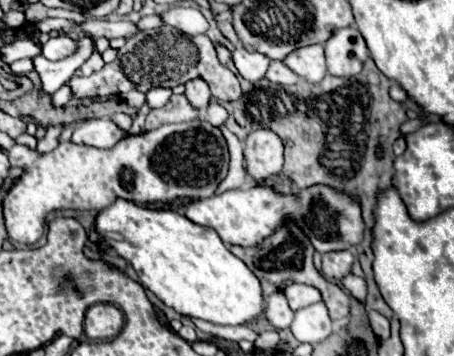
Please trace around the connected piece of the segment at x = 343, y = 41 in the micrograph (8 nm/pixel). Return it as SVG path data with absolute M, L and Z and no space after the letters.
M356 27L336 29L324 49L328 73L334 77L352 77L360 73L368 59L368 47Z

